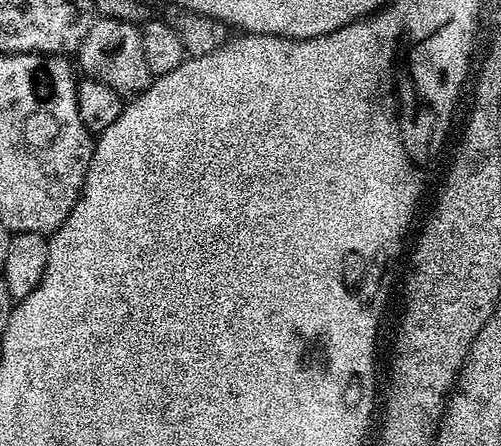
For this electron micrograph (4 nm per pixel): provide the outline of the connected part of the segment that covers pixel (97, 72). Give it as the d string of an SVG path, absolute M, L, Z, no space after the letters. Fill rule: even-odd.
M109 18L95 19L90 36L80 49L82 64L90 68L89 75L93 79L104 82L123 98L137 98L149 90L152 75L145 57L145 46L142 41L143 33L135 25L125 24Z

